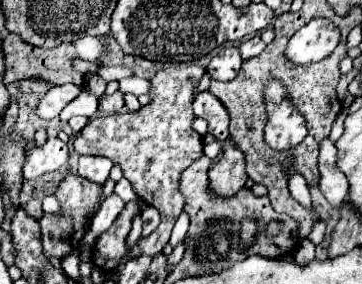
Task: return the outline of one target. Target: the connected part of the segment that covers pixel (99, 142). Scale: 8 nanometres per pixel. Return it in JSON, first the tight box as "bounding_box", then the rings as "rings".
{"bounding_box":[75,64,205,256],"rings":[[[179,64],[179,66],[167,66],[153,74],[151,88],[149,88],[149,98],[151,102],[147,106],[141,106],[137,112],[121,112],[121,114],[101,114],[95,116],[87,126],[75,136],[75,150],[79,154],[95,154],[95,156],[107,156],[113,162],[119,162],[123,168],[125,178],[131,182],[135,194],[149,206],[157,208],[161,214],[161,224],[157,226],[155,232],[139,240],[139,248],[145,256],[155,256],[163,250],[163,246],[169,242],[173,224],[177,216],[183,212],[183,196],[179,194],[179,176],[181,172],[191,166],[197,158],[203,156],[203,138],[191,128],[195,114],[191,108],[193,102],[193,92],[199,86],[201,76],[205,74],[205,68],[201,66],[191,66],[191,64]]]}

